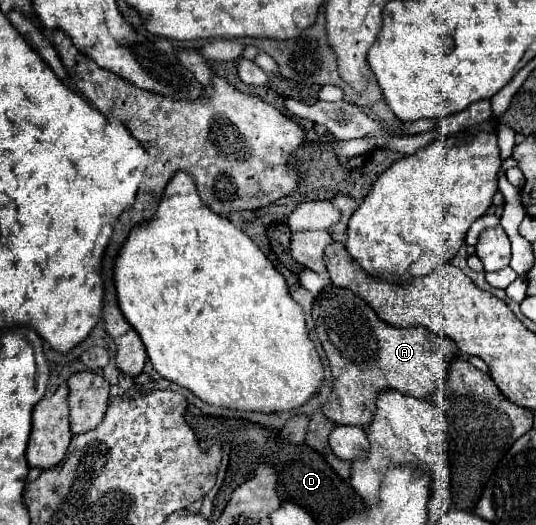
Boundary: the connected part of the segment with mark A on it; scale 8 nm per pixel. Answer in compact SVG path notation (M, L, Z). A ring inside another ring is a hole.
M331 286L329 290L321 292L319 300L313 306L313 320L333 372L333 394L331 400L323 404L323 412L337 426L367 428L375 416L377 396L383 390L397 390L413 398L433 396L447 382L451 358L457 354L457 346L449 338L433 334L425 328L393 328L385 324L359 296L355 296L351 290L337 286Z

